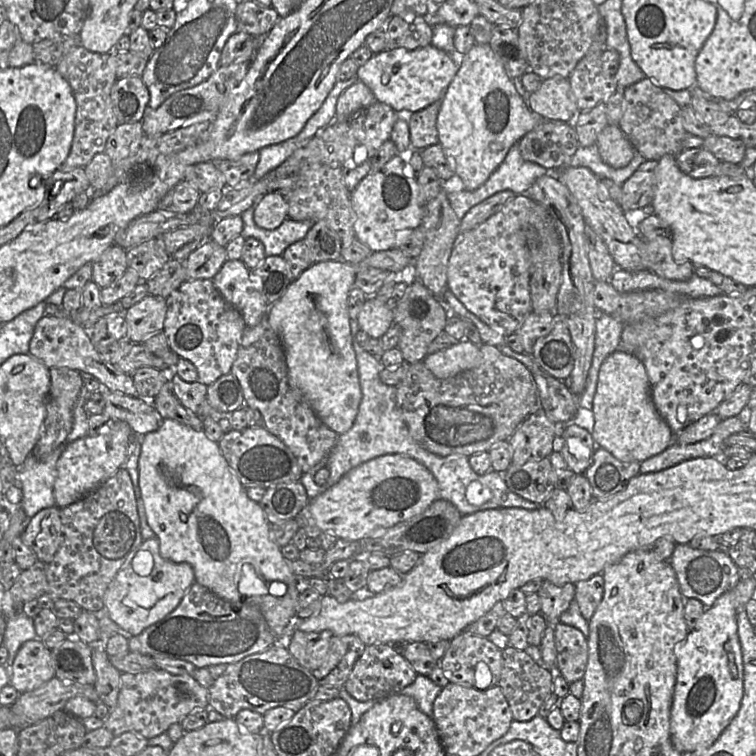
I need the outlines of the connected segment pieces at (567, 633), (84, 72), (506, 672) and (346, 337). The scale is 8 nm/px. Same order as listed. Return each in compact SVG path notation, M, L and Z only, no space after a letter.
M561 622L554 625L554 635L558 672L569 684L583 679L588 662L588 638L579 629Z
M81 44L76 45L55 68L69 83L77 107L71 150L59 169L70 171L78 167L85 168L96 154L105 151L108 138L119 125L111 100L111 89L117 81L114 52L100 54L88 51Z
M511 646L502 651L502 670L497 686L507 699L512 711L513 720L529 721L534 718L546 700L553 693L552 670L540 667L525 650Z
M399 248L373 251L358 263L342 259L315 262L269 307L268 322L284 349L289 386L338 435L352 428L362 400L347 307L355 277L359 271L368 268L399 274L414 262L415 258L406 256Z

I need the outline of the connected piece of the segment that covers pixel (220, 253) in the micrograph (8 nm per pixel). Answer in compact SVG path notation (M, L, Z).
M205 240L185 259L186 281L212 279L227 259L226 246Z

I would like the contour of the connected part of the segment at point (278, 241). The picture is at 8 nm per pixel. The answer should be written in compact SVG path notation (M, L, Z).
M254 206L241 214L243 229L240 235L244 238L255 237L259 239L265 249L265 255L282 255L292 243L304 239L309 229L316 221L296 221L287 217L281 225L274 230L258 227L253 219Z

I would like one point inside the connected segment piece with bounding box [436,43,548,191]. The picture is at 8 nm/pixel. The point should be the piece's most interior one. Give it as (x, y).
(482, 115)

